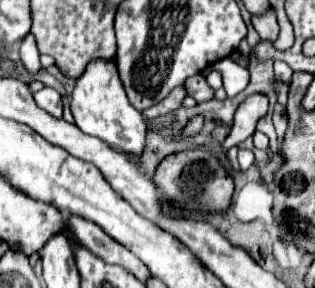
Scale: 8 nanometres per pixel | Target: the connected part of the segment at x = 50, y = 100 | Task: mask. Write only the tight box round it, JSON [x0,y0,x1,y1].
[33,87,63,117]

